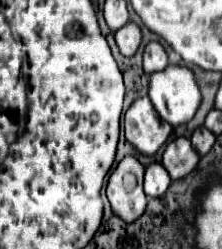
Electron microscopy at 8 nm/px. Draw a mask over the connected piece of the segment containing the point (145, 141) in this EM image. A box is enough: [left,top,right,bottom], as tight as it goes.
[123,97,173,155]

